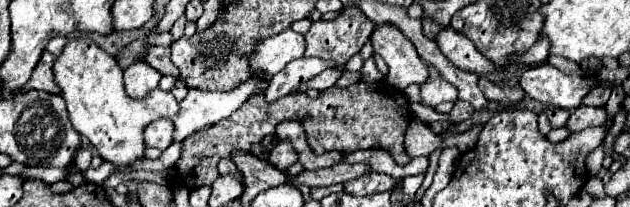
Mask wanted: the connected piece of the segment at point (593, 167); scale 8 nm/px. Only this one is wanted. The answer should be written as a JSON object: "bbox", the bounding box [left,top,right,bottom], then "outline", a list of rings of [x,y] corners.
{"bbox":[586,143,604,175],"outline":[[[600,143],[594,151],[590,151],[588,153],[588,157],[586,157],[586,169],[588,169],[588,173],[590,175],[596,175],[600,169],[602,169],[602,159],[604,159],[604,143]]]}

